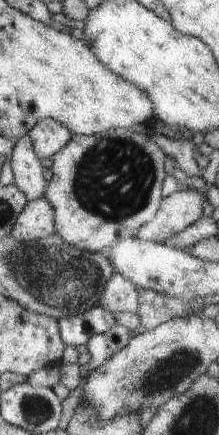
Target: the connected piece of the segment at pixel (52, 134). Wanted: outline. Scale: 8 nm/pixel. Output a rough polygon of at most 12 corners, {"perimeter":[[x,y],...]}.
{"perimeter":[[54,119],[28,135],[35,153],[53,157],[73,134]]}

